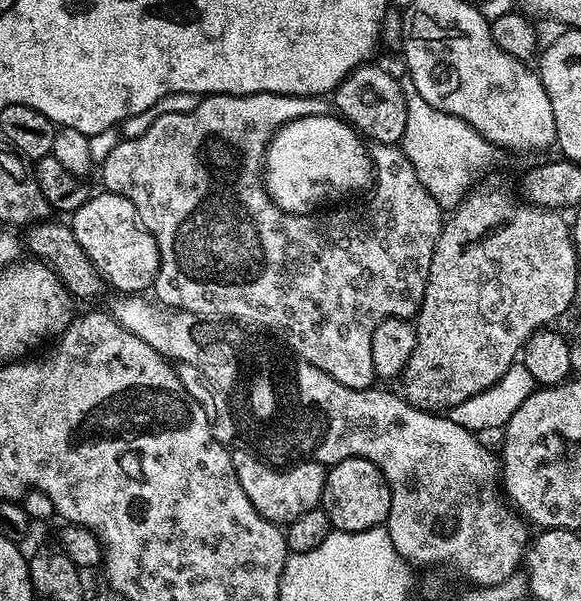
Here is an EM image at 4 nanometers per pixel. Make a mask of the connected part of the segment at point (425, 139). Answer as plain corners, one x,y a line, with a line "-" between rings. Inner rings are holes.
403,73
398,78
406,99
405,135
399,145
417,172
418,181
429,195
433,196
440,209
451,211
458,208
471,191
469,189
472,185
493,169
509,168
517,170
517,173
524,173
539,163
536,150
522,150
516,153
499,145
492,145
464,120
437,111
422,99
410,74

